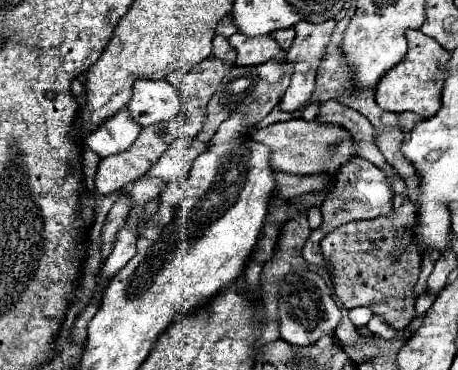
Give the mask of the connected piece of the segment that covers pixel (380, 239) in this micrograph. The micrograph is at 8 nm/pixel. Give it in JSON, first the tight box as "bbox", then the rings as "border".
{"bbox":[320,199,420,329],"border":[[[406,199],[400,209],[378,219],[348,223],[326,235],[320,243],[324,261],[328,263],[330,273],[334,273],[336,297],[344,307],[352,309],[364,305],[372,309],[374,315],[380,315],[392,329],[404,329],[414,317],[412,287],[420,273],[418,251],[404,251],[402,259],[390,259],[390,255],[402,247],[400,233],[402,229],[406,231],[410,219],[414,219],[414,203]]]}

